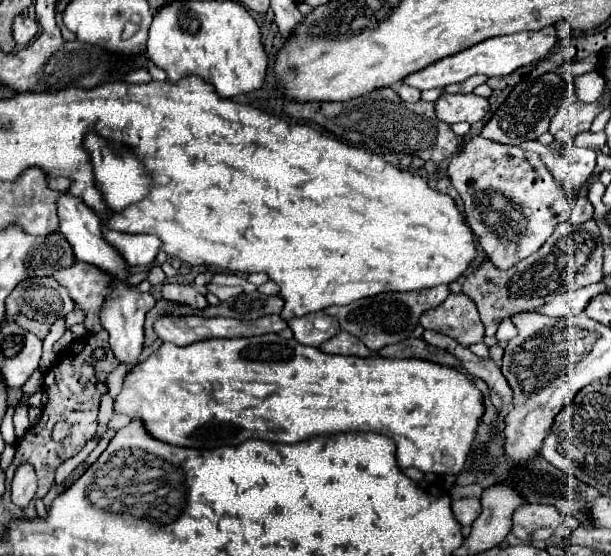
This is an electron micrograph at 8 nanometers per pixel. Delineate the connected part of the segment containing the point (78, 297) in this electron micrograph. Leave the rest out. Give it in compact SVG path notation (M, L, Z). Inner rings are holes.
M75 262L75 266L57 270L53 278L69 290L69 296L73 298L75 306L85 312L83 324L87 332L101 332L103 328L99 324L99 306L107 296L109 276L91 264Z

